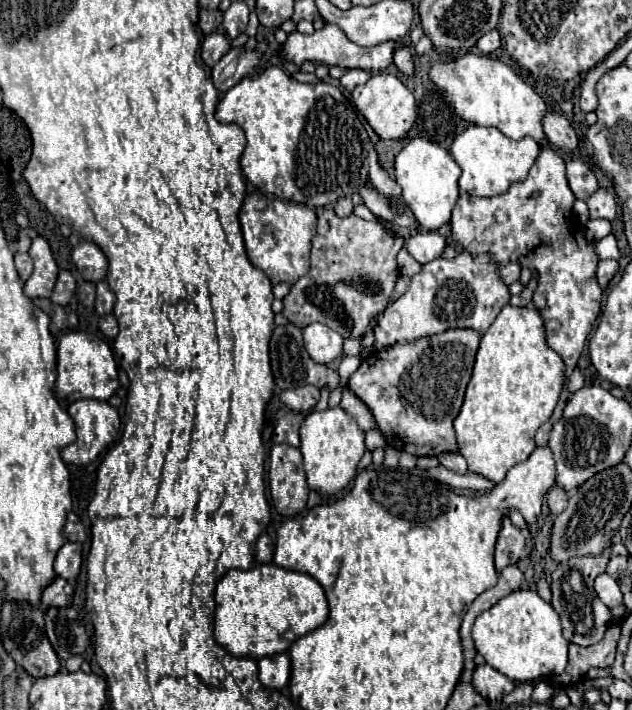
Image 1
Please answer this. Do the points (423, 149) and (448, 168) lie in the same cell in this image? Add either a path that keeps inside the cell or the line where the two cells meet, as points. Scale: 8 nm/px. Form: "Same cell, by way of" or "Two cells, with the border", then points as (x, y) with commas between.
Same cell, by way of (439, 158)

